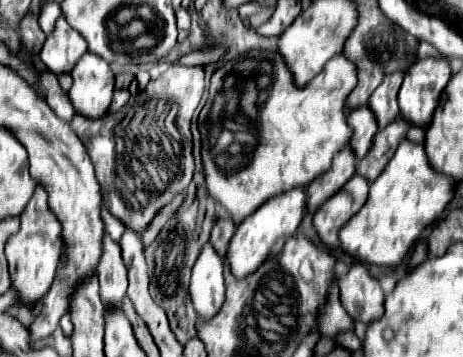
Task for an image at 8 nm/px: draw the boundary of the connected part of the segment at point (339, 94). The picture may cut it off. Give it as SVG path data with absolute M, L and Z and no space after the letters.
M343 54L333 56L323 72L305 86L297 86L285 60L275 58L275 70L273 66L269 68L269 80L273 80L273 88L269 88L269 100L259 106L257 118L245 114L243 120L235 120L225 106L215 108L217 90L213 90L199 116L209 194L227 208L235 224L253 214L265 200L291 188L307 186L321 172L327 172L333 156L353 136L347 124L347 96L357 86L357 66Z

